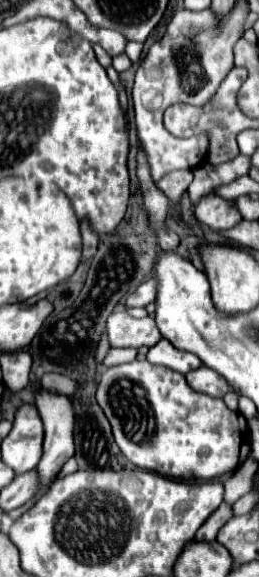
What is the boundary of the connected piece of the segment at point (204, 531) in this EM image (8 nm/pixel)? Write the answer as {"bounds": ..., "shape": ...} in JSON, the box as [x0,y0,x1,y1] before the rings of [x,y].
{"bounds":[195,503,233,541],"shape":[[[221,503],[221,507],[199,527],[197,535],[195,535],[195,541],[215,541],[219,529],[233,517],[231,513],[231,507],[227,503]]]}

